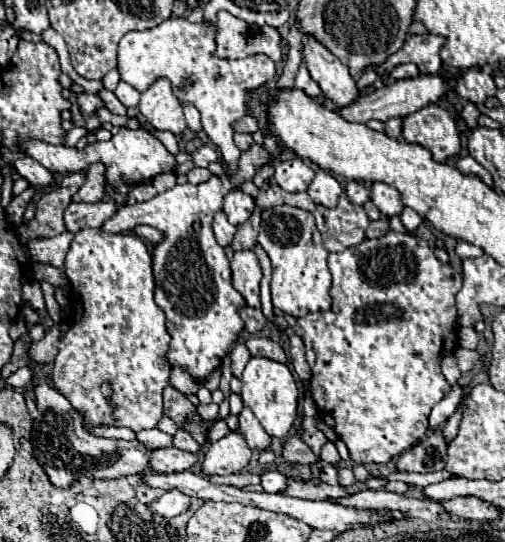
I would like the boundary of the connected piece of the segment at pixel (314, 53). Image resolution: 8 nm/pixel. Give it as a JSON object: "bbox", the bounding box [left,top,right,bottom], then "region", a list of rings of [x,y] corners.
{"bbox":[303,37,359,107],"region":[[[315,37],[305,39],[303,43],[303,59],[309,75],[327,99],[331,99],[337,107],[349,105],[359,97],[359,89],[349,75],[349,67],[343,65],[327,47],[323,47]]]}

